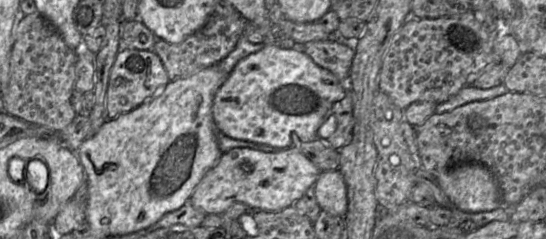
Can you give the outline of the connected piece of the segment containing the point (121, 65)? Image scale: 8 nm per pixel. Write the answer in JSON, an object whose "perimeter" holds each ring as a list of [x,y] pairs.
{"perimeter":[[[121,49],[112,66],[106,95],[106,116],[113,119],[154,97],[170,82],[159,56],[151,50]]]}

